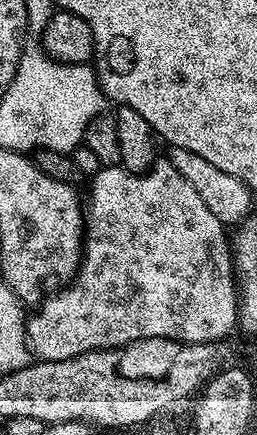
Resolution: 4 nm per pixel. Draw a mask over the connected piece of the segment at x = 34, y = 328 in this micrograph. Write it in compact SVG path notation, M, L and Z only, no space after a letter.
M157 161L148 170L139 173L133 173L119 165L104 165L97 175L91 176L89 183L92 184L88 187L88 199L86 195L84 253L80 256L80 267L67 285L56 289L61 291L54 292L52 296L49 294L33 310L37 311L27 316L24 332L29 352L40 361L66 361L82 353L108 351L111 347L125 347L128 343L139 339L176 339L179 343L214 343L227 340L228 334L232 330L235 332L238 327L238 288L232 270L230 235L225 224L220 223L218 217L210 213L210 209L206 209L202 197L194 193L190 181L186 181L186 177L182 177L182 173L178 173L178 169L174 169L172 163Z

